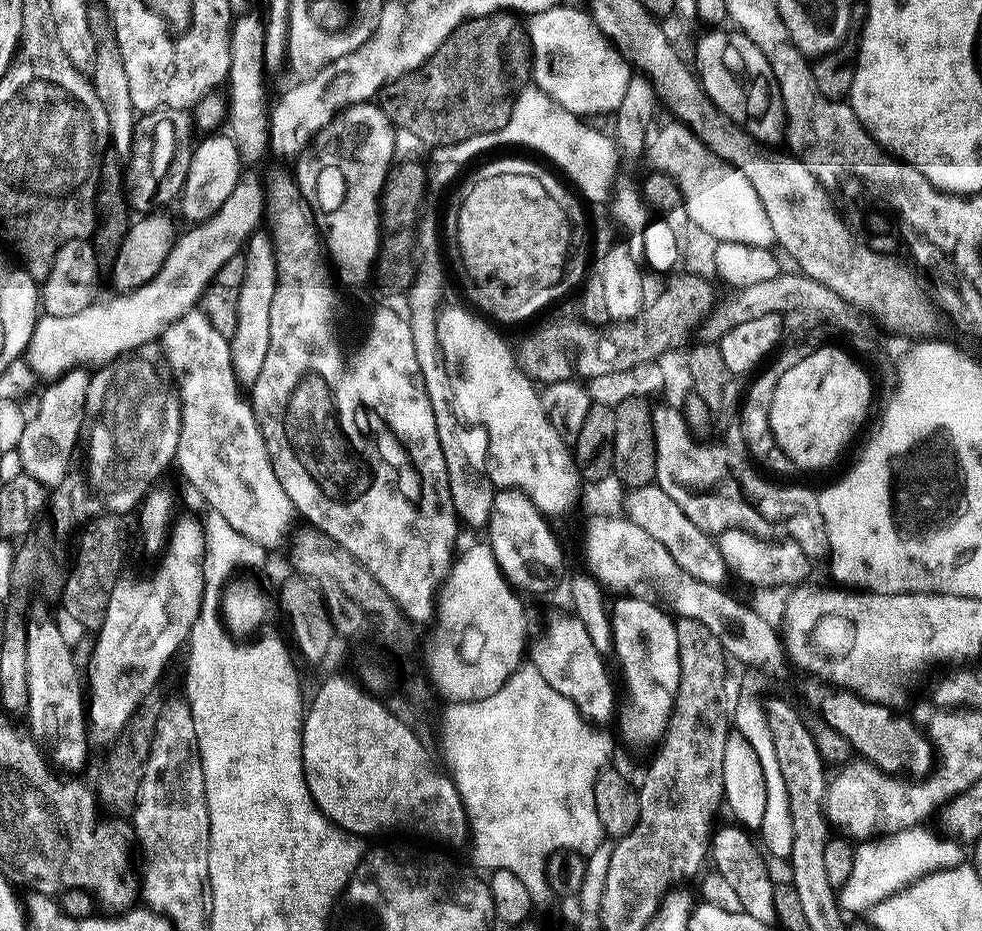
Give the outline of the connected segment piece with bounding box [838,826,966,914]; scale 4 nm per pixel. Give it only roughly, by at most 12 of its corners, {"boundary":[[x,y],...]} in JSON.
{"boundary":[[924,826],[868,841],[838,892],[871,909],[923,876],[965,863],[959,843]]}

